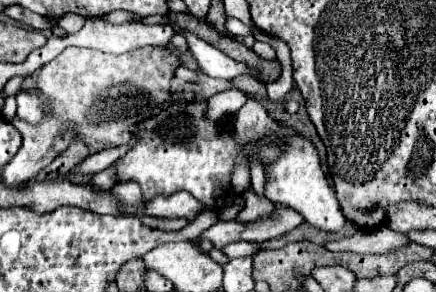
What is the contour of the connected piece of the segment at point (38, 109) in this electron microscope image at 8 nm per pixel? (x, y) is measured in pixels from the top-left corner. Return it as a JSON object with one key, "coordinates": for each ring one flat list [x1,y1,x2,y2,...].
{"coordinates":[[32,89,32,91,18,91,16,93,16,103,18,103,18,117,30,125,38,125,44,121,46,117,46,107,44,103,40,101,40,93,38,89]]}

